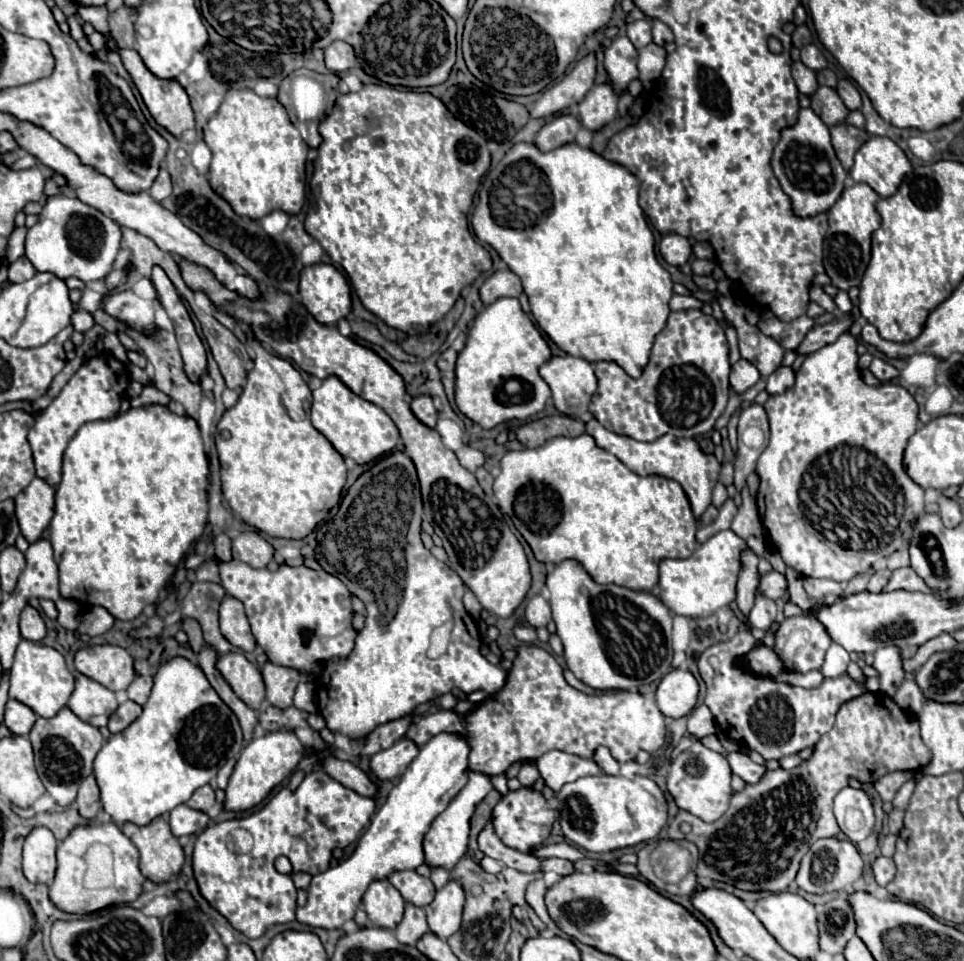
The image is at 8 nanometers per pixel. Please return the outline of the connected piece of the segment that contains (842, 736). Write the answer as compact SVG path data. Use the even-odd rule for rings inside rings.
M865 693L863 697L847 701L839 707L833 729L819 739L811 759L807 759L803 765L791 771L767 771L767 777L763 777L759 785L747 785L743 791L733 793L729 809L721 815L721 819L713 823L705 823L687 811L679 811L675 821L669 825L669 837L687 839L697 845L697 877L723 881L745 891L785 891L789 883L795 879L801 857L807 853L807 849L821 837L839 835L839 825L833 817L833 797L839 789L847 787L849 777L855 777L859 781L877 781L879 777L893 771L919 771L927 765L927 761L931 761L931 751L919 735L917 721L911 721L909 715L903 709L899 709L897 703L885 693ZM681 823L689 823L691 831L681 833Z

